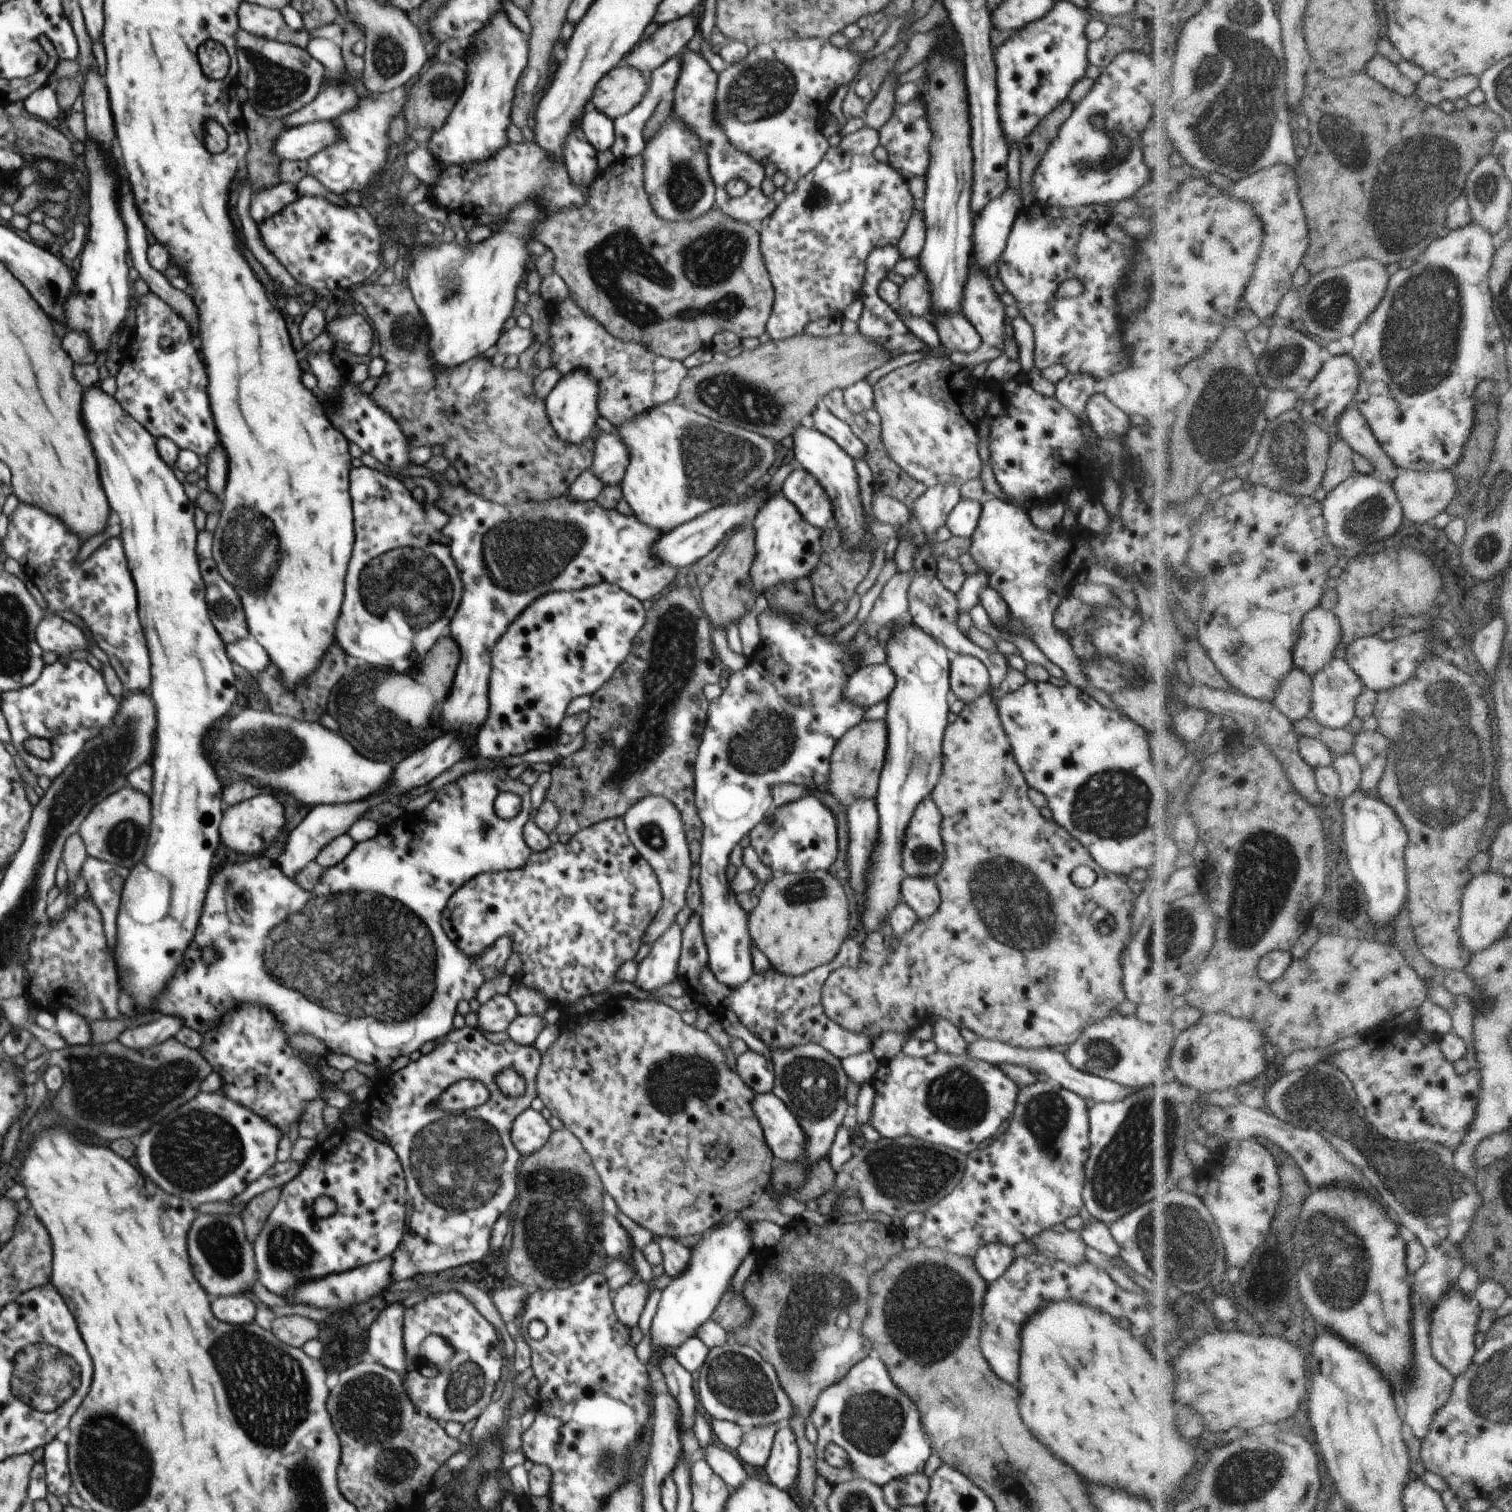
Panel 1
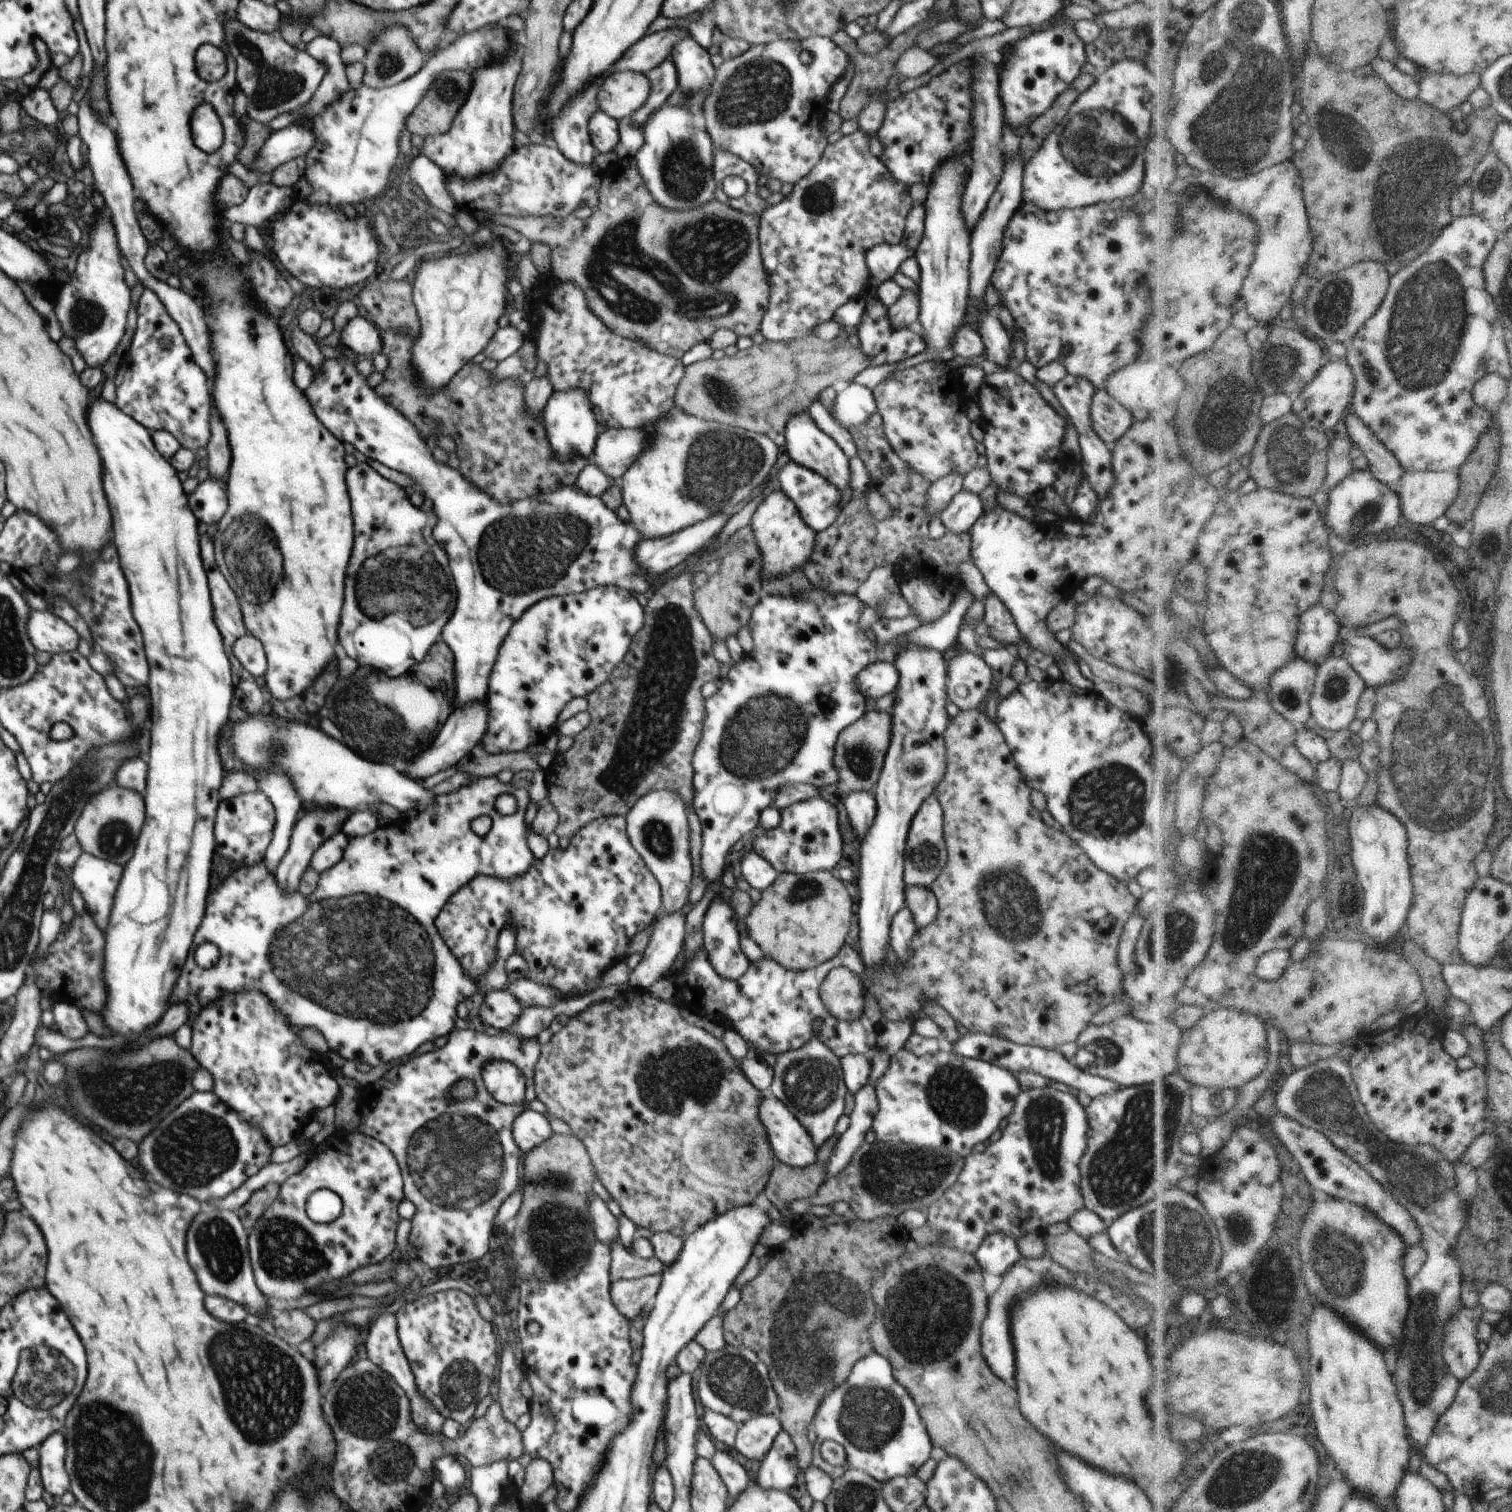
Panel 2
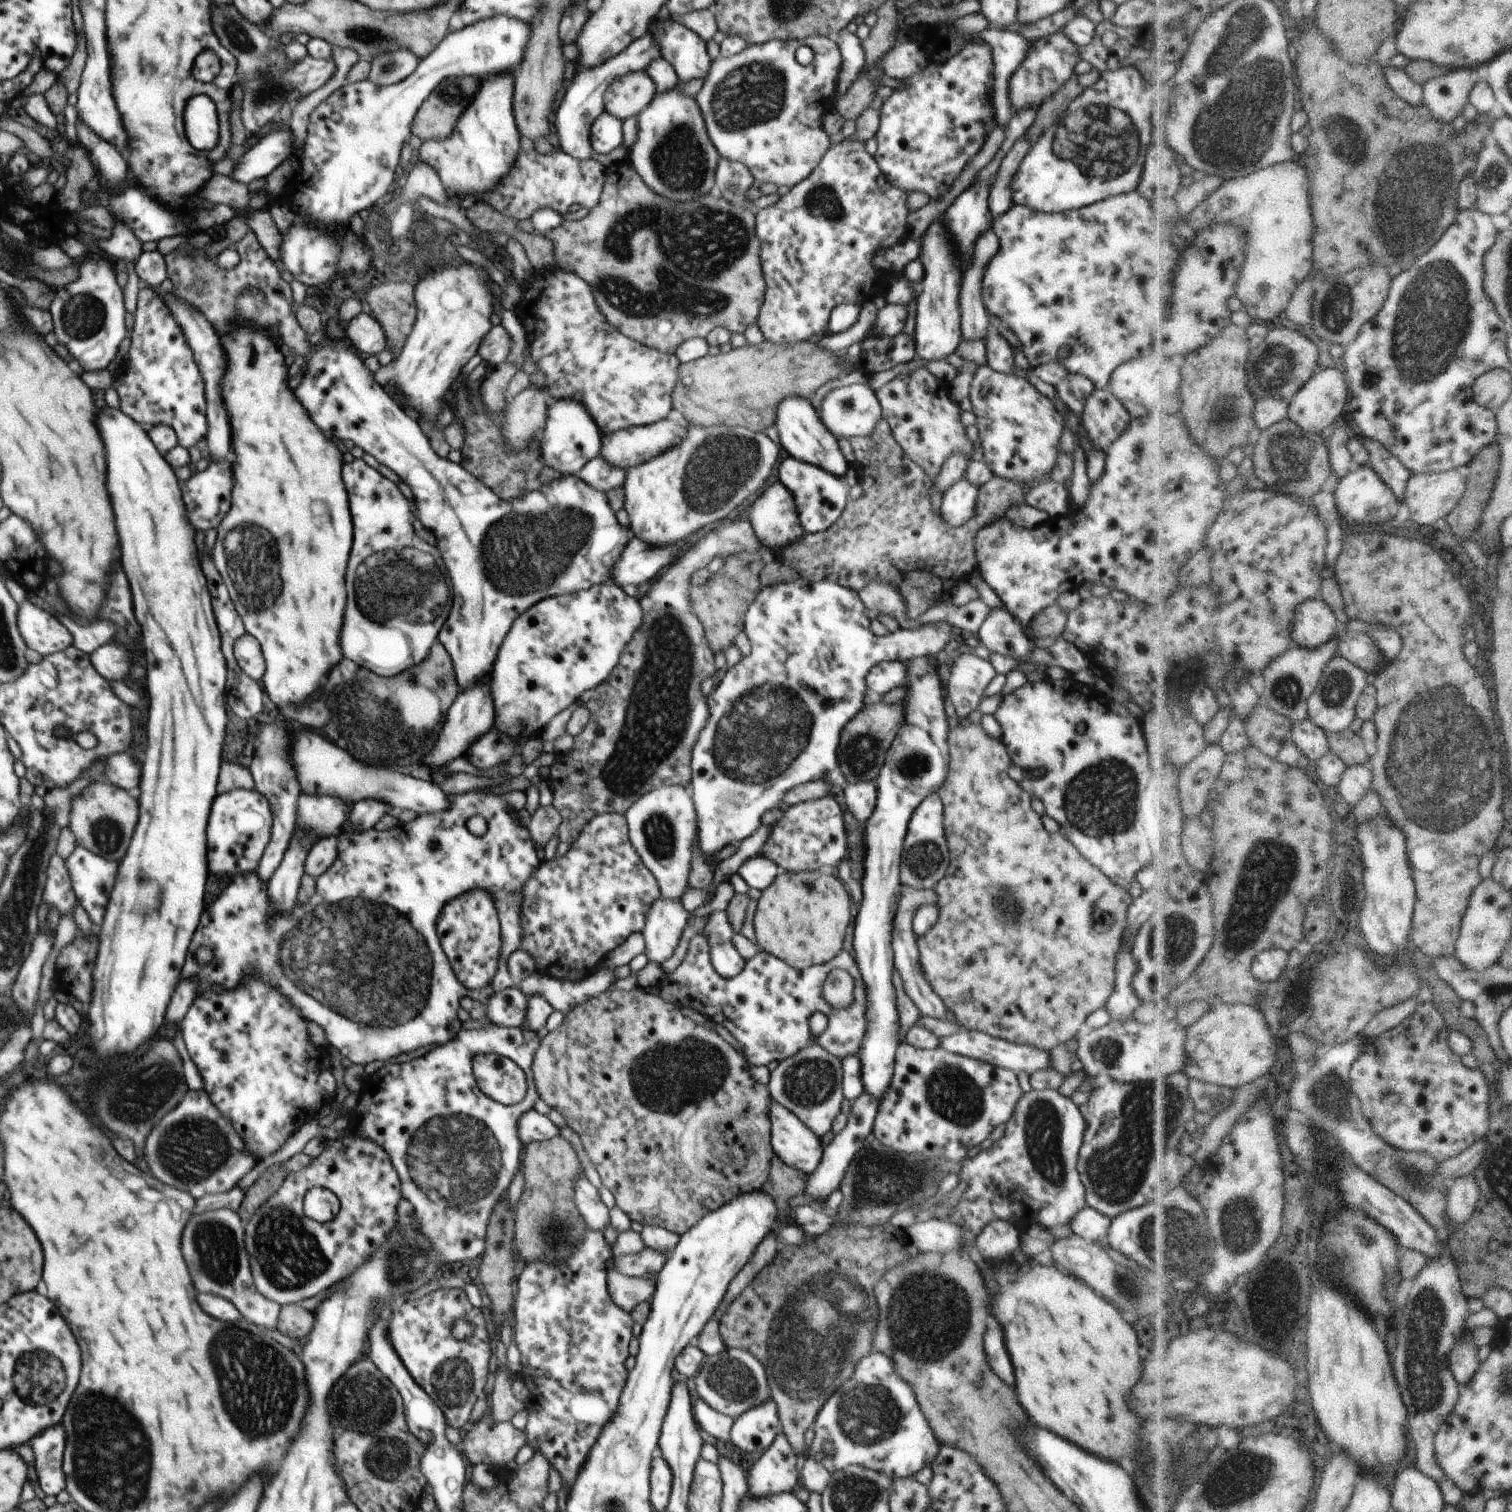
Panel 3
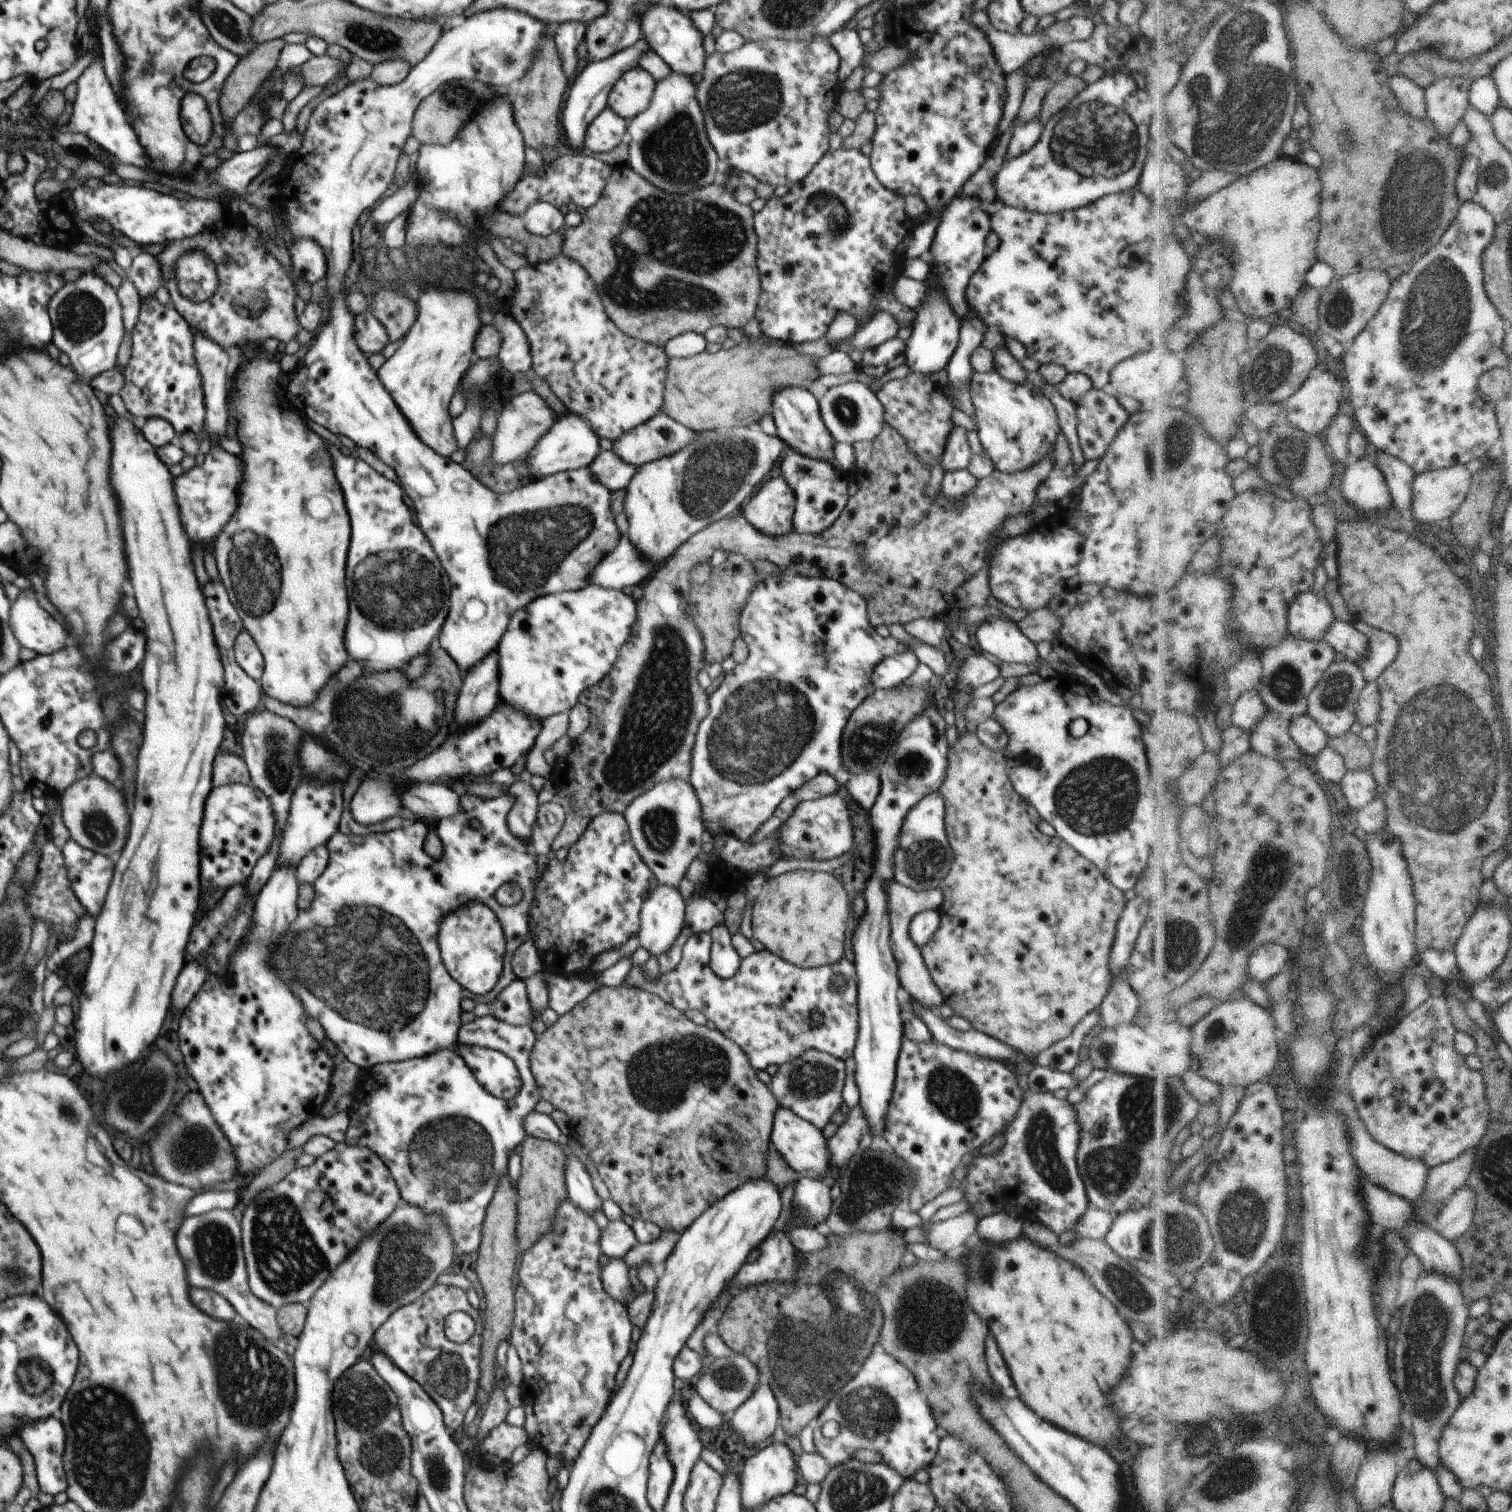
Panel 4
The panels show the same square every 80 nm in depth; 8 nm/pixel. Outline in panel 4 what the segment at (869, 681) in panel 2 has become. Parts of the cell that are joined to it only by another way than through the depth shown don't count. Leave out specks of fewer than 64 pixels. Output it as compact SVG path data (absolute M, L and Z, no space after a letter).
M910 651L886 657L874 667L871 675L874 688L894 689L909 676L912 676L918 663L917 656Z

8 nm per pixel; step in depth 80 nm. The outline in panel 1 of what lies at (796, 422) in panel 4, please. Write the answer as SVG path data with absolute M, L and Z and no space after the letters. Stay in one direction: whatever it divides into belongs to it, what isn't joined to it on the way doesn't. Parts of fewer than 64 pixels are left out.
M800 424L794 439L794 456L798 466L809 472L825 490L832 503L832 524L837 526L843 538L843 546L854 552L864 549L869 543L868 520L864 515L864 508L860 500L860 486L858 485L858 473L856 464L843 448L840 448L832 438L819 433L816 429L807 428Z

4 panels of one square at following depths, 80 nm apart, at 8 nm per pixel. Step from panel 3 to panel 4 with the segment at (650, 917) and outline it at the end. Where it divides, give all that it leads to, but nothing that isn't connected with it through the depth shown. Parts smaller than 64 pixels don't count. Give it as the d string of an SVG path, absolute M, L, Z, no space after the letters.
M658 884L640 911L640 948L656 957L668 952L684 928L685 905L678 888Z

